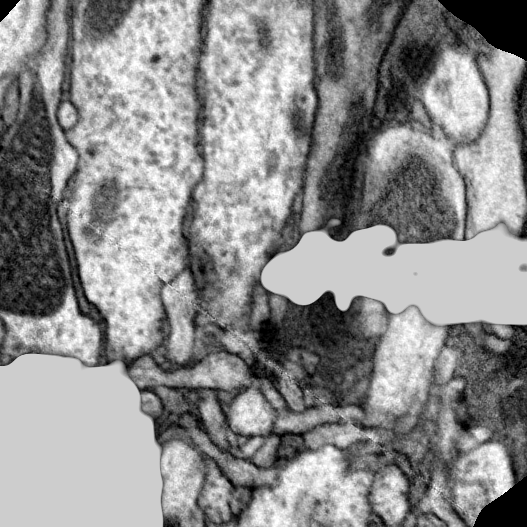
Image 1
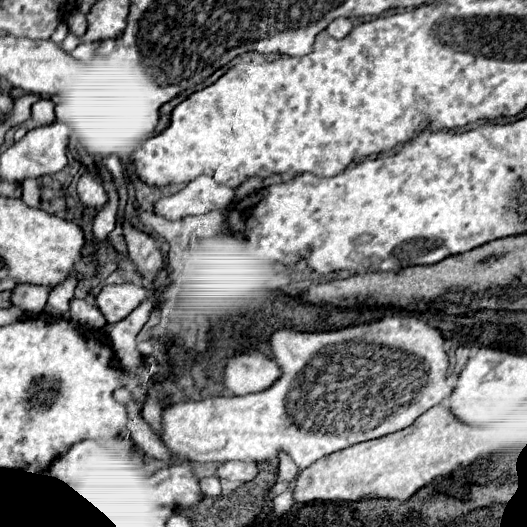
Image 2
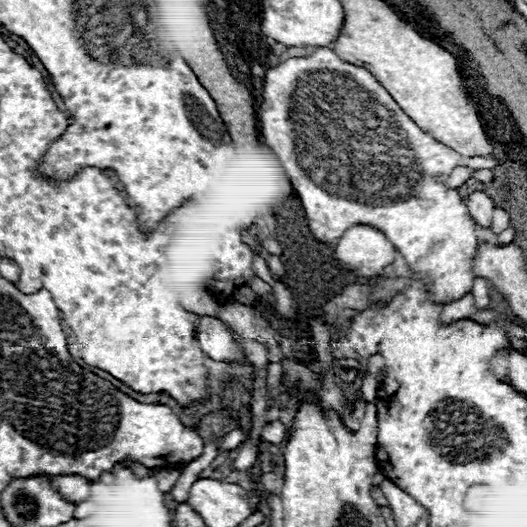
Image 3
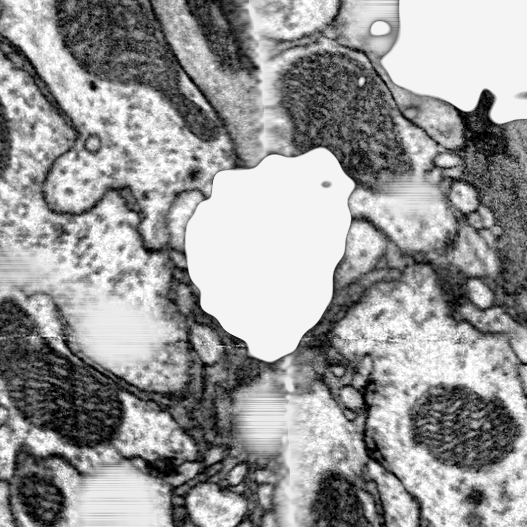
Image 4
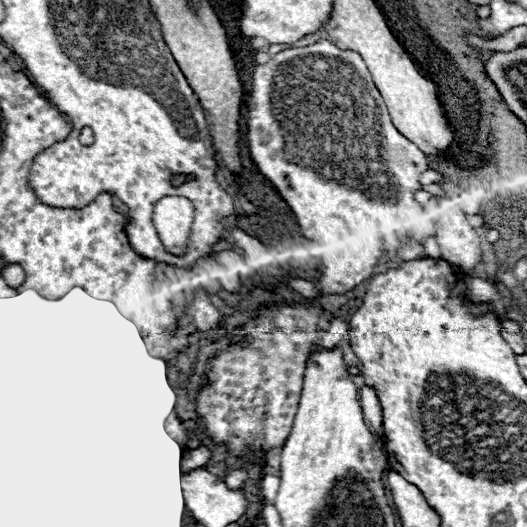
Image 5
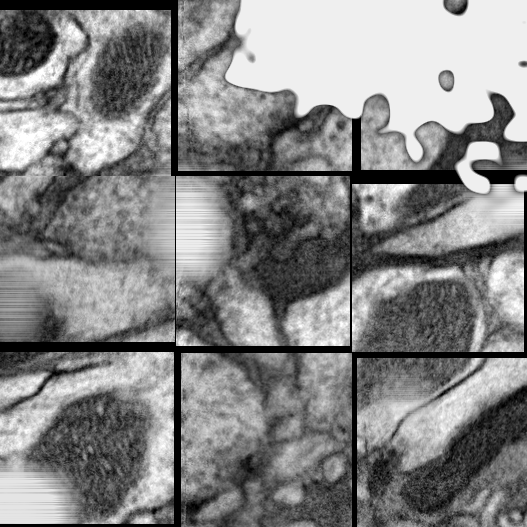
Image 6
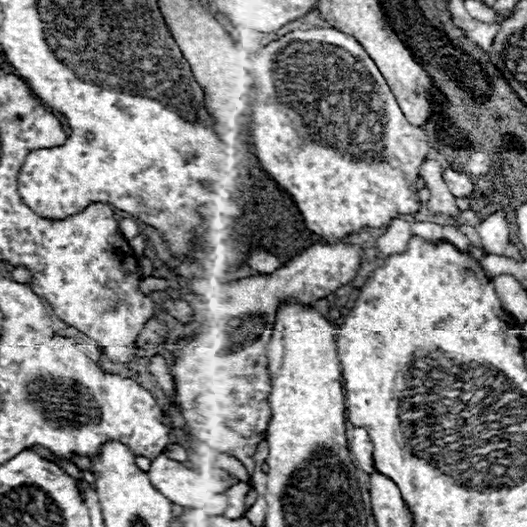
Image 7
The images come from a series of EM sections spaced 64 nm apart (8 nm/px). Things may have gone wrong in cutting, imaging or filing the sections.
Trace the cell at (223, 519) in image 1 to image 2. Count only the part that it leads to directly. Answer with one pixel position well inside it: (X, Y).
(33, 298)

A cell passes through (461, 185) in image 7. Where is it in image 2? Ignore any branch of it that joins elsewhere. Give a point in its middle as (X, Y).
(243, 472)

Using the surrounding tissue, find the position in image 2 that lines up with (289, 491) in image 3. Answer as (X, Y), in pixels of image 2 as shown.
(46, 212)

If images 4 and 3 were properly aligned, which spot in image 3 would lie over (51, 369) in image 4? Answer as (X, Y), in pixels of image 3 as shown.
(52, 380)

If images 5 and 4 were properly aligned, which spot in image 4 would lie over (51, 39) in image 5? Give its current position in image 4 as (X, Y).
(51, 38)

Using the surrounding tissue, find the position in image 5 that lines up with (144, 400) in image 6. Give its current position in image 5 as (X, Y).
(413, 365)

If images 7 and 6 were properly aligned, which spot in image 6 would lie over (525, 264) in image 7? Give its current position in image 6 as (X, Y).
(256, 524)

